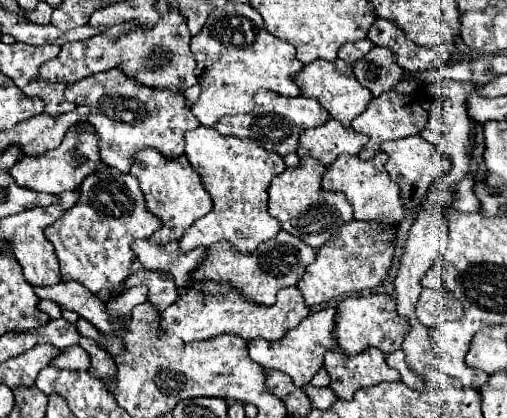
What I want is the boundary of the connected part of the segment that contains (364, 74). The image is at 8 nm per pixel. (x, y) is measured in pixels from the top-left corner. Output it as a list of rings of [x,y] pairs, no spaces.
[[[376,46],[354,64],[354,74],[362,86],[366,86],[374,96],[380,96],[394,88],[404,78],[406,70],[396,64],[390,48]]]

